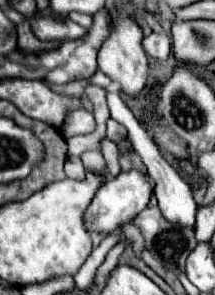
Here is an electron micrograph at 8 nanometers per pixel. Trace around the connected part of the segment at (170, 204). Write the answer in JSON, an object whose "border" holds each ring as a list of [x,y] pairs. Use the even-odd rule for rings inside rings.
{"border":[[[107,92],[107,104],[109,104],[109,110],[111,110],[111,116],[123,124],[129,132],[129,138],[131,138],[131,144],[133,144],[133,150],[141,156],[143,164],[147,166],[149,170],[149,176],[151,180],[155,182],[155,196],[159,200],[159,208],[161,208],[161,214],[173,222],[173,224],[179,224],[179,226],[193,226],[195,224],[195,212],[197,212],[197,204],[193,200],[193,194],[191,194],[191,188],[189,184],[179,176],[179,172],[161,156],[159,148],[153,144],[151,136],[143,130],[143,126],[139,124],[139,120],[135,118],[135,114],[127,108],[127,104],[121,100],[121,96],[117,92]]]}

